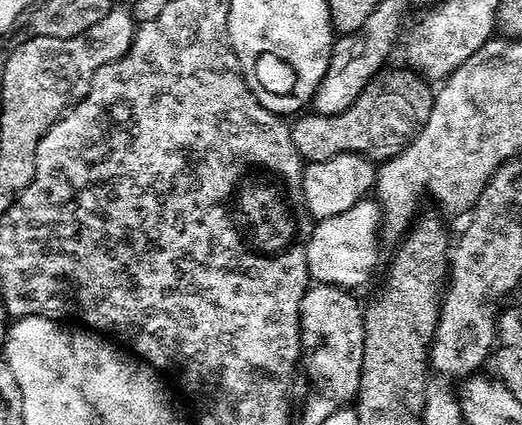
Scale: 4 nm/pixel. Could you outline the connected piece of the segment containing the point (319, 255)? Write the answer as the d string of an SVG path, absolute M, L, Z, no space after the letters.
M372 198L360 200L350 206L350 210L334 214L334 218L315 221L304 245L309 277L321 284L336 284L340 288L356 290L359 284L367 282L376 264L376 232L378 236L381 228L380 205Z

